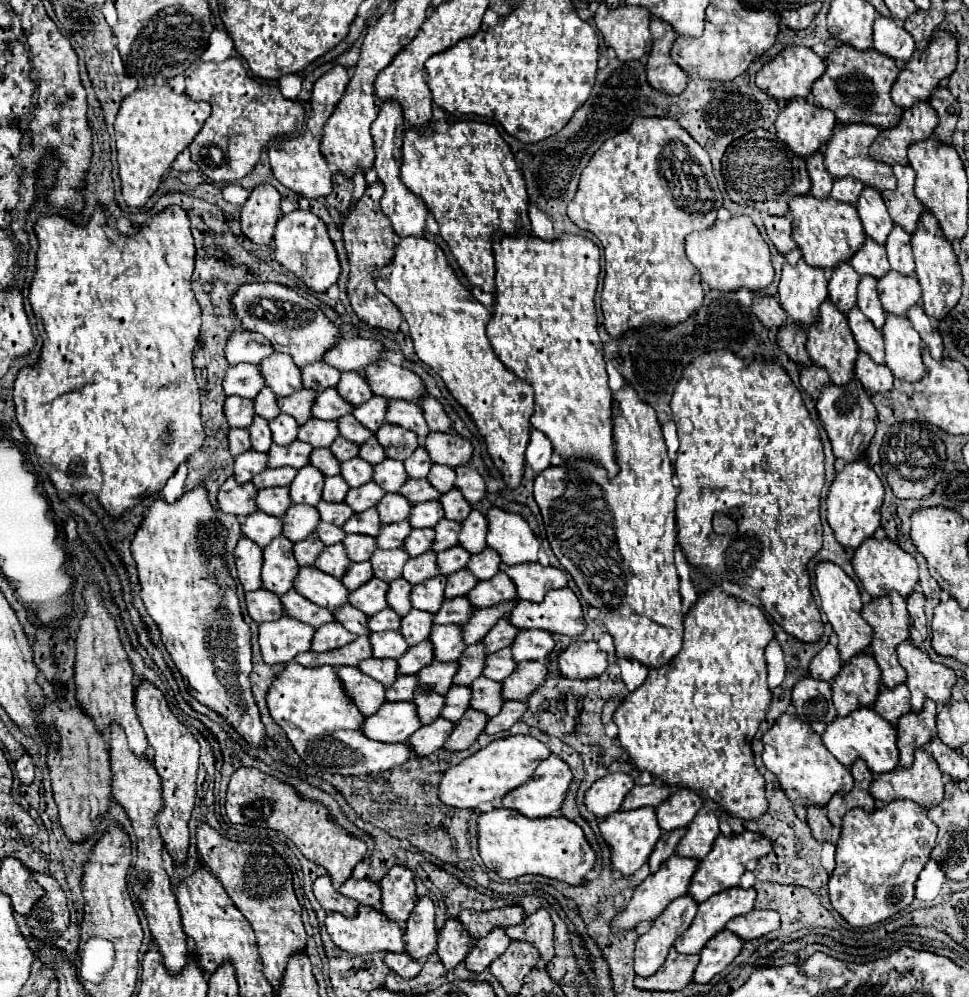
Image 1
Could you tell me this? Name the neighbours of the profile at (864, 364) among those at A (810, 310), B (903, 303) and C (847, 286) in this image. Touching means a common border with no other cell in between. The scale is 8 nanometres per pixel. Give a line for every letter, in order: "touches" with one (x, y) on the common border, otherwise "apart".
A: apart
B: apart
C: apart

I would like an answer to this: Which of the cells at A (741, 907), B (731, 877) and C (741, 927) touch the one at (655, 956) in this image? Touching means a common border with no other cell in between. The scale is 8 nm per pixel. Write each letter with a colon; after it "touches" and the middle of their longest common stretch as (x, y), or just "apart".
A: touches (688, 927)
B: touches (692, 898)
C: apart

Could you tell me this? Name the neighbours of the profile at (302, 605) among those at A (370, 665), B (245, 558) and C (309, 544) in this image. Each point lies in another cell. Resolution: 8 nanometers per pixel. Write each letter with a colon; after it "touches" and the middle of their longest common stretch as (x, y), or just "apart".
A: apart
B: apart
C: apart

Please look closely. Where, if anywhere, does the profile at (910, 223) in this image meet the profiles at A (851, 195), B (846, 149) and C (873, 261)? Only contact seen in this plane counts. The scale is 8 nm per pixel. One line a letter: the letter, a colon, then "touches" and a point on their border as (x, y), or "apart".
A: apart
B: touches (895, 179)
C: apart

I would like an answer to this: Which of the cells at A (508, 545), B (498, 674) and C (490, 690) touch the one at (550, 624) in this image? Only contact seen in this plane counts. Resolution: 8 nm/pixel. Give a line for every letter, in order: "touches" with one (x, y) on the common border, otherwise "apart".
A: apart
B: apart
C: apart

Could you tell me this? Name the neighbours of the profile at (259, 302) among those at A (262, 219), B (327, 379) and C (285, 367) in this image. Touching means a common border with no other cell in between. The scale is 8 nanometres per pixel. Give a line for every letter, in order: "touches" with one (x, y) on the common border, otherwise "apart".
A: apart
B: touches (311, 362)
C: touches (290, 356)

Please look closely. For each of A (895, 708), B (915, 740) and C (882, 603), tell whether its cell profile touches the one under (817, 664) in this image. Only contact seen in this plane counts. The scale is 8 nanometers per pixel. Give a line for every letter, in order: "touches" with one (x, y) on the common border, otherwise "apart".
A: apart
B: apart
C: apart

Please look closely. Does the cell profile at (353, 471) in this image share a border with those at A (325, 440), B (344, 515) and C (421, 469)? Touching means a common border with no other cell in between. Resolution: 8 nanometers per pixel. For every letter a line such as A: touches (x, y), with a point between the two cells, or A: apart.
A: apart
B: apart
C: apart

